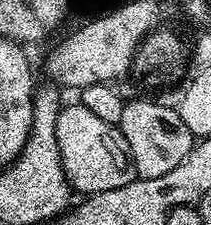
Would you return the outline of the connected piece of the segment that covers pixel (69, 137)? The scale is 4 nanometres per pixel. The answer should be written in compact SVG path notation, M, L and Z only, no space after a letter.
M81 104L63 105L56 120L56 144L60 148L62 171L70 181L71 191L89 196L120 188L134 181L134 161L130 159L130 149L121 129L112 124L104 124L91 110Z

